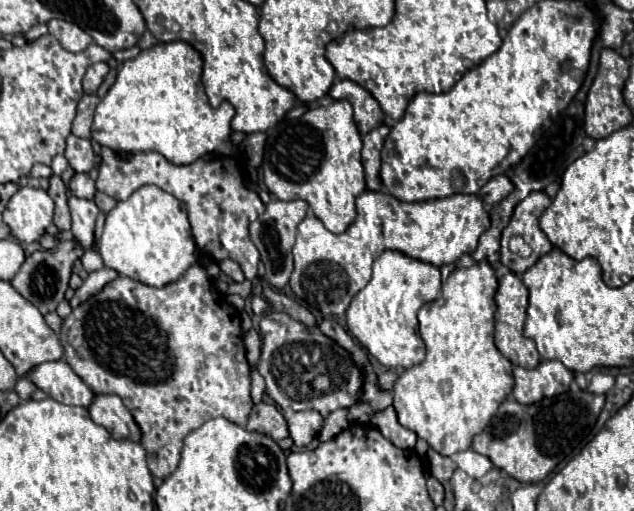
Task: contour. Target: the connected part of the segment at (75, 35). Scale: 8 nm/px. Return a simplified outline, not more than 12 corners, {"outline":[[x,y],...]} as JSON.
{"outline":[[50,20],[50,34],[70,52],[92,42],[78,24]]}

